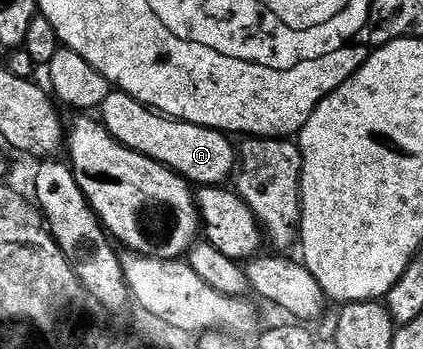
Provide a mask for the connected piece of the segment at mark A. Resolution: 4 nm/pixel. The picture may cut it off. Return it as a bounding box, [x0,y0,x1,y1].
[98,92,238,187]

